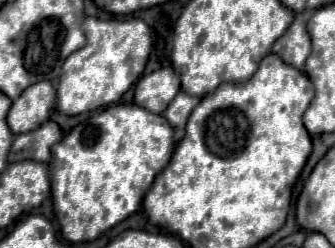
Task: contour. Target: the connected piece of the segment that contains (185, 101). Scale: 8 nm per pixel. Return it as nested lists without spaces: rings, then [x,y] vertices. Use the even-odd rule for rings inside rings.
[[[183,90],[179,92],[179,96],[175,96],[175,100],[167,106],[167,110],[163,112],[163,116],[169,120],[169,124],[175,130],[175,140],[181,140],[185,136],[185,124],[187,118],[191,114],[191,110],[199,104],[199,96],[189,96]]]

